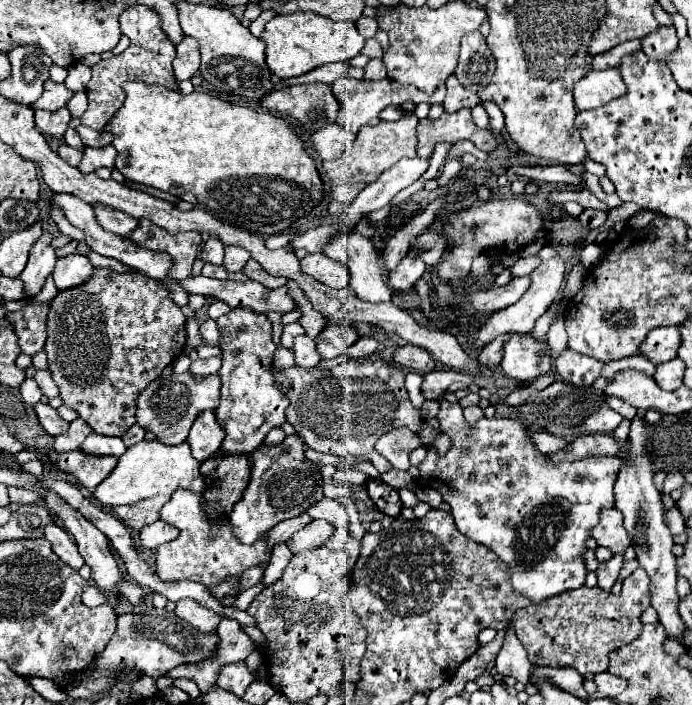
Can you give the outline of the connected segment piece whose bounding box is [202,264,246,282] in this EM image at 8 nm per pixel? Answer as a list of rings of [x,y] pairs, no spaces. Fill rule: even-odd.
[[[204,264],[202,274],[204,274],[204,276],[210,276],[210,278],[218,278],[218,280],[234,280],[234,282],[246,280],[244,274],[230,274],[230,272],[226,272],[222,266],[214,266],[214,264]]]

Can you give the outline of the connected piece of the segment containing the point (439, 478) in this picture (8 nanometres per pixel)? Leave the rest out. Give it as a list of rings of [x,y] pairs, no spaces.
[[[440,400],[438,420],[452,446],[444,456],[434,446],[428,448],[426,458],[418,464],[420,486],[428,484],[438,490],[450,506],[458,530],[474,542],[488,546],[510,566],[510,582],[522,596],[542,602],[560,592],[580,588],[586,580],[586,566],[580,554],[586,550],[584,544],[596,526],[600,508],[614,506],[614,484],[626,460],[620,456],[592,456],[578,462],[550,464],[548,456],[532,446],[530,432],[522,420],[482,418],[476,426],[470,426],[462,416],[460,404],[450,404],[448,400]]]

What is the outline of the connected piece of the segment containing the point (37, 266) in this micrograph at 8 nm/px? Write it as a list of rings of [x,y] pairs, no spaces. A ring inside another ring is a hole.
[[[44,232],[42,238],[34,244],[30,258],[26,262],[26,268],[20,274],[20,280],[24,282],[24,300],[34,298],[42,290],[48,274],[52,274],[54,270],[56,258],[54,258],[54,248],[50,246],[50,240],[52,236]]]

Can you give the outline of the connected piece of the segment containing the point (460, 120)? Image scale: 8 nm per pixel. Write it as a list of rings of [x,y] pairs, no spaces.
[[[460,110],[456,114],[442,114],[440,120],[420,120],[418,124],[418,156],[430,158],[434,146],[438,142],[458,142],[458,140],[470,140],[480,150],[492,152],[498,142],[494,134],[488,128],[478,128],[472,122],[470,110]]]

